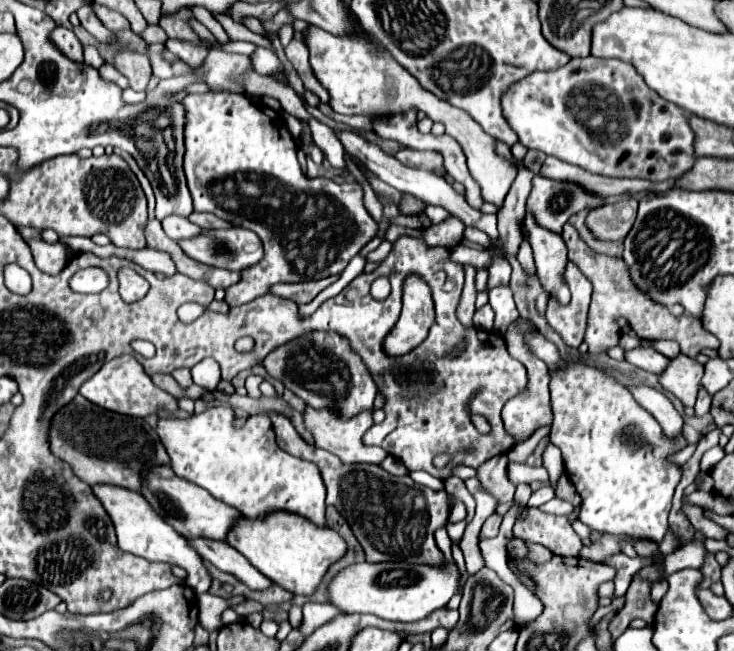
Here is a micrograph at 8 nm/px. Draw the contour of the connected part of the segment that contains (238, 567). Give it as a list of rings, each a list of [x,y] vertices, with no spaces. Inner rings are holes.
[[[190,541],[190,543],[196,545],[196,551],[206,561],[210,561],[220,571],[234,575],[238,581],[242,581],[244,585],[248,585],[252,591],[266,591],[266,589],[270,589],[274,585],[268,577],[264,577],[234,547],[230,547],[230,545],[216,545],[214,541]]]

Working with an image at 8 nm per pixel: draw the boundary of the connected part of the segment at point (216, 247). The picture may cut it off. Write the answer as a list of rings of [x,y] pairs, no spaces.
[[[242,227],[202,231],[202,235],[194,237],[192,241],[180,241],[180,247],[188,257],[192,257],[204,265],[222,267],[222,269],[230,269],[230,271],[244,271],[244,269],[256,265],[258,261],[262,261],[262,257],[264,257],[260,237],[248,229],[242,229]]]

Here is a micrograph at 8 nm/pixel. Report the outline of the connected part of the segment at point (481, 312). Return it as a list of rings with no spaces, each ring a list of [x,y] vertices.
[[[488,303],[474,313],[474,325],[482,327],[486,331],[492,331],[492,327],[494,327],[494,309]]]

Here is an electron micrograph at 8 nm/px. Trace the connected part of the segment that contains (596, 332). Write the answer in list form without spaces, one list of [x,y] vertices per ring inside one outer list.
[[[564,225],[562,237],[568,247],[568,259],[574,261],[578,265],[578,269],[594,285],[592,305],[590,305],[590,313],[588,313],[588,325],[586,325],[586,335],[584,335],[584,341],[588,343],[590,353],[606,355],[608,345],[616,345],[620,341],[620,327],[618,327],[620,317],[630,321],[630,327],[636,331],[638,337],[646,337],[648,341],[672,339],[680,345],[682,353],[688,357],[698,355],[700,349],[704,349],[704,347],[718,349],[718,339],[710,331],[706,331],[700,321],[696,321],[690,315],[674,317],[668,311],[668,307],[648,301],[648,297],[644,297],[644,293],[640,293],[632,285],[632,279],[628,277],[628,271],[626,271],[626,265],[622,259],[614,259],[614,257],[606,257],[606,255],[598,255],[598,253],[590,251],[586,247],[586,243],[580,241],[580,237],[572,225]]]

